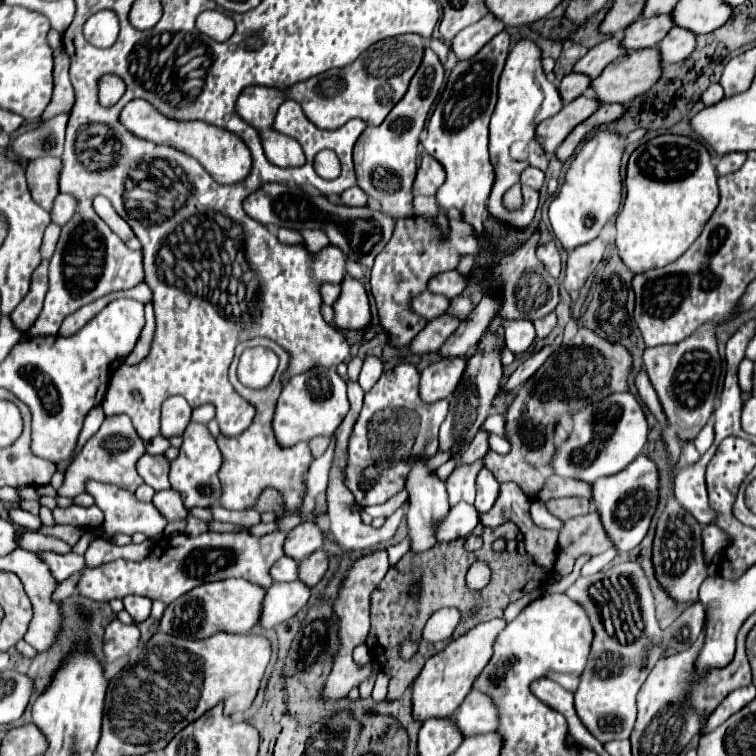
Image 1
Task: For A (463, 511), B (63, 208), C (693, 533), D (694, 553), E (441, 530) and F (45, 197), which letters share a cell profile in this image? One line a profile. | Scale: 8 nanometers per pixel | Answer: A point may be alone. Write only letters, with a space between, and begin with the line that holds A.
A E
B
C D
F

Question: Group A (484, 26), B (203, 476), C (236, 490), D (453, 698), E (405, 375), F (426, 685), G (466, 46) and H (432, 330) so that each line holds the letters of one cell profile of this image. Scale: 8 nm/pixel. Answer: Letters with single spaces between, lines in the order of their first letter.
A G
B
C
D F
E
H

